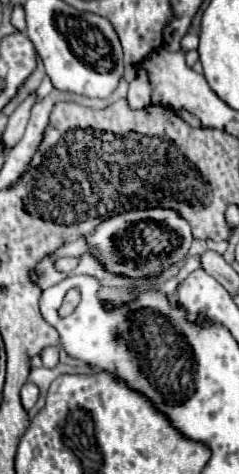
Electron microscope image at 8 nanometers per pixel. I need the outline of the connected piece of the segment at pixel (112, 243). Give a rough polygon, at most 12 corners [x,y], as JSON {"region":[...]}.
{"region":[[172,208],[128,210],[86,236],[116,276],[156,278],[188,256]]}

